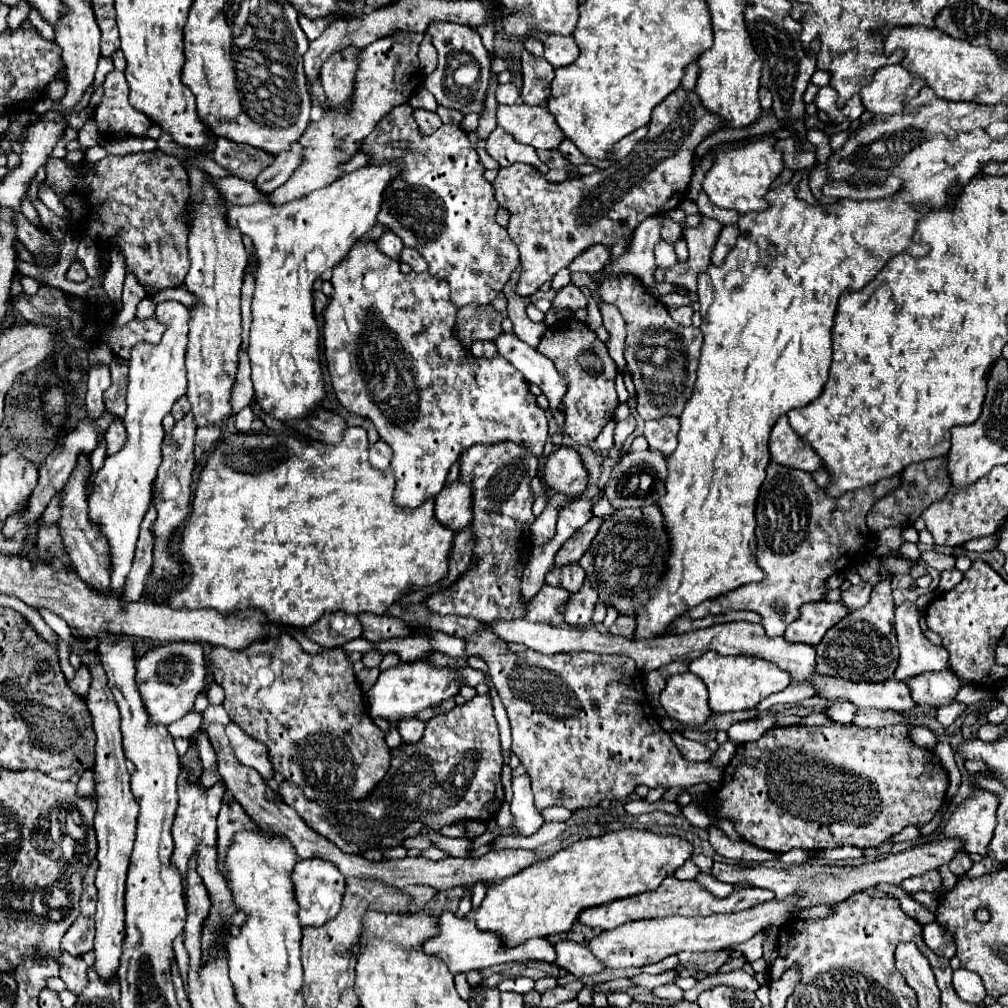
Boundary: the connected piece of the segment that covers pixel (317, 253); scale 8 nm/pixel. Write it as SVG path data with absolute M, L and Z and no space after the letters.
M382 163L382 165L364 165L352 173L342 175L332 185L312 191L310 195L290 201L286 205L272 203L252 203L252 205L234 205L224 201L226 221L236 227L242 235L248 235L254 241L254 249L258 255L258 275L256 289L252 299L252 327L250 327L250 347L248 357L252 363L252 381L256 391L256 401L262 409L284 421L284 419L300 419L308 417L314 407L324 397L324 383L320 371L318 357L318 325L312 311L312 285L314 281L330 267L340 263L350 247L376 225L376 215L380 211L382 193L394 177L402 173L398 163Z

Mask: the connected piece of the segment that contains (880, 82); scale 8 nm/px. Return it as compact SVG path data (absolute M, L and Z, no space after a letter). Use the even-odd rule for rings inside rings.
M888 65L878 69L872 83L860 91L862 103L868 111L880 113L900 113L908 97L916 97L926 81L920 75L910 75L902 65Z

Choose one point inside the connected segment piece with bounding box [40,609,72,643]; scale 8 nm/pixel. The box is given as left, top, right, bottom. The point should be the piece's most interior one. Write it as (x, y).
(53, 621)

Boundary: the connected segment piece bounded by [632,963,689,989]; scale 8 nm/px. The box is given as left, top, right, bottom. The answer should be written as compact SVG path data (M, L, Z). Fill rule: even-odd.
M680 963L676 971L667 971L666 973L662 973L660 975L655 975L655 976L642 973L638 976L633 977L632 980L638 986L646 987L648 989L653 989L660 985L664 985L666 983L671 982L674 978L676 978L679 975L679 973L684 968L688 966L689 964Z

